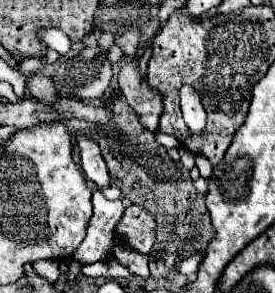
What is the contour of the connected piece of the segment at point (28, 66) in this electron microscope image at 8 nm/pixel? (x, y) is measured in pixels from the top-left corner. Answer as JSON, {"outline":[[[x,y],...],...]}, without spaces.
{"outline":[[[28,58],[20,63],[20,70],[25,76],[27,76],[39,71],[45,64],[46,62],[39,58]]]}

